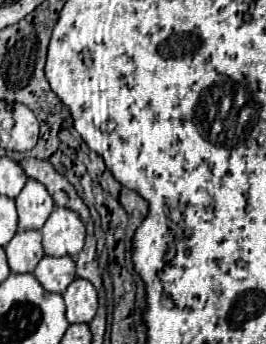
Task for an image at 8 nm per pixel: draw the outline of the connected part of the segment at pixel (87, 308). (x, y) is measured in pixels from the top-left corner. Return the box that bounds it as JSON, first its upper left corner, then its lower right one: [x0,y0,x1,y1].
[63,277,97,323]

